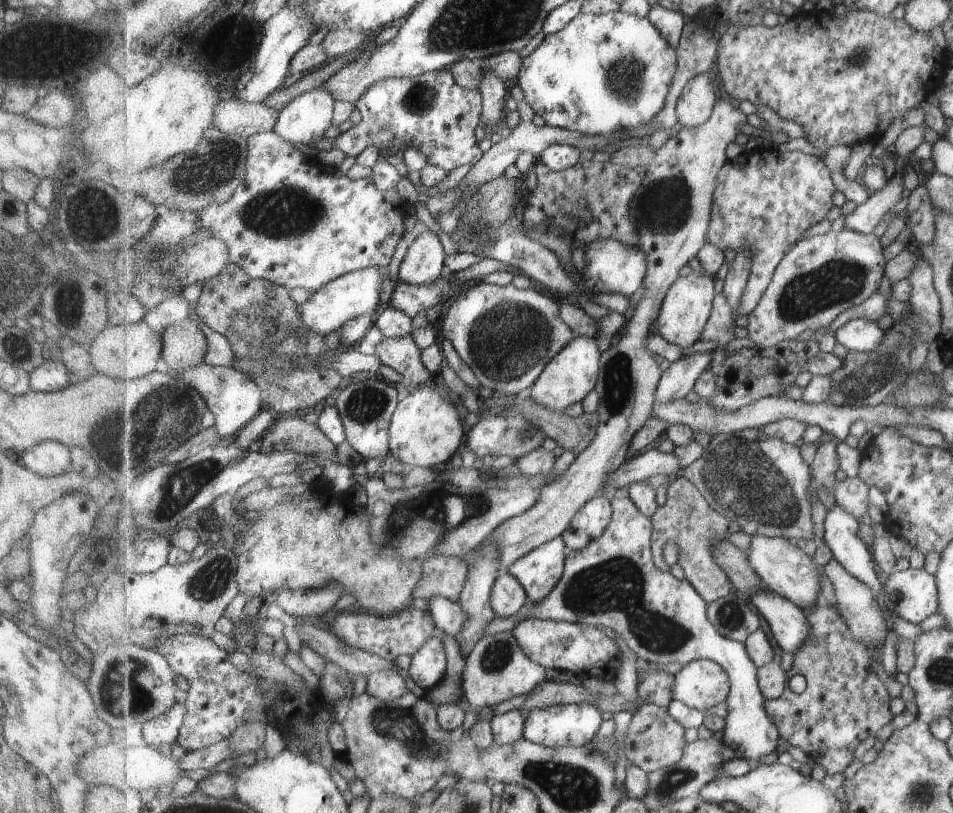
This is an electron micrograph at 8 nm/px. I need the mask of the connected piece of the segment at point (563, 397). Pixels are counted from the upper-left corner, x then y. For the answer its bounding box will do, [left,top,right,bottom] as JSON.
[530,335,603,412]

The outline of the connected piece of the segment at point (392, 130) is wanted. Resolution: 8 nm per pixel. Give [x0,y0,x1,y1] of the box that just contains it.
[333,68,484,172]

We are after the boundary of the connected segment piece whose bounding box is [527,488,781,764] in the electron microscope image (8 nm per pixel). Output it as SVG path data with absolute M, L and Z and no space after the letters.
M619 488L609 494L614 506L614 517L603 537L591 542L581 552L570 551L566 569L555 589L543 602L535 602L527 615L527 619L565 621L583 625L601 625L608 627L621 636L629 649L642 661L668 667L676 663L683 666L695 660L708 659L717 662L730 676L732 688L729 704L727 726L724 738L728 747L739 752L740 759L746 759L756 764L761 756L767 756L777 750L780 732L775 723L771 722L766 712L766 699L758 682L758 667L750 656L745 643L726 638L719 633L708 615L709 604L699 595L699 592L686 579L677 580L671 572L663 572L655 566L651 554L651 536L653 524L649 515L643 514L635 500L631 498L630 488Z

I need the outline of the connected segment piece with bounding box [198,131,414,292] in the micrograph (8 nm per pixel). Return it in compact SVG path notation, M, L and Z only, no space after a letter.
M275 131L256 133L248 139L247 174L233 198L224 204L213 204L199 212L202 235L211 232L229 244L231 263L241 266L256 280L285 286L321 290L351 272L369 266L389 266L397 244L405 232L405 220L413 216L414 204L399 196L396 188L379 190L371 177L351 180L337 167L307 160Z

